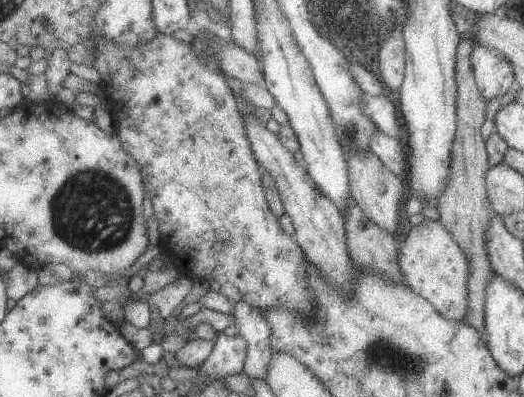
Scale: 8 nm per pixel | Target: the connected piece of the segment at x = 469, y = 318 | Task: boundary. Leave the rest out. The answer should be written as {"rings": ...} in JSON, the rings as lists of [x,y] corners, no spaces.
{"rings":[[[460,36],[455,54],[455,87],[457,90],[456,126],[452,143],[451,161],[449,164],[449,179],[444,192],[437,200],[438,221],[452,235],[454,242],[460,247],[462,254],[467,258],[469,273],[467,276],[467,307],[461,318],[464,324],[471,326],[479,334],[480,340],[485,344],[487,334],[485,331],[484,303],[485,288],[489,278],[493,275],[490,261],[487,257],[485,244],[485,230],[493,215],[493,208],[488,202],[485,191],[485,172],[490,166],[485,149],[485,141],[480,136],[480,125],[485,121],[487,102],[480,96],[479,88],[473,79],[473,70],[470,64],[470,53],[474,46],[471,36]]]}

